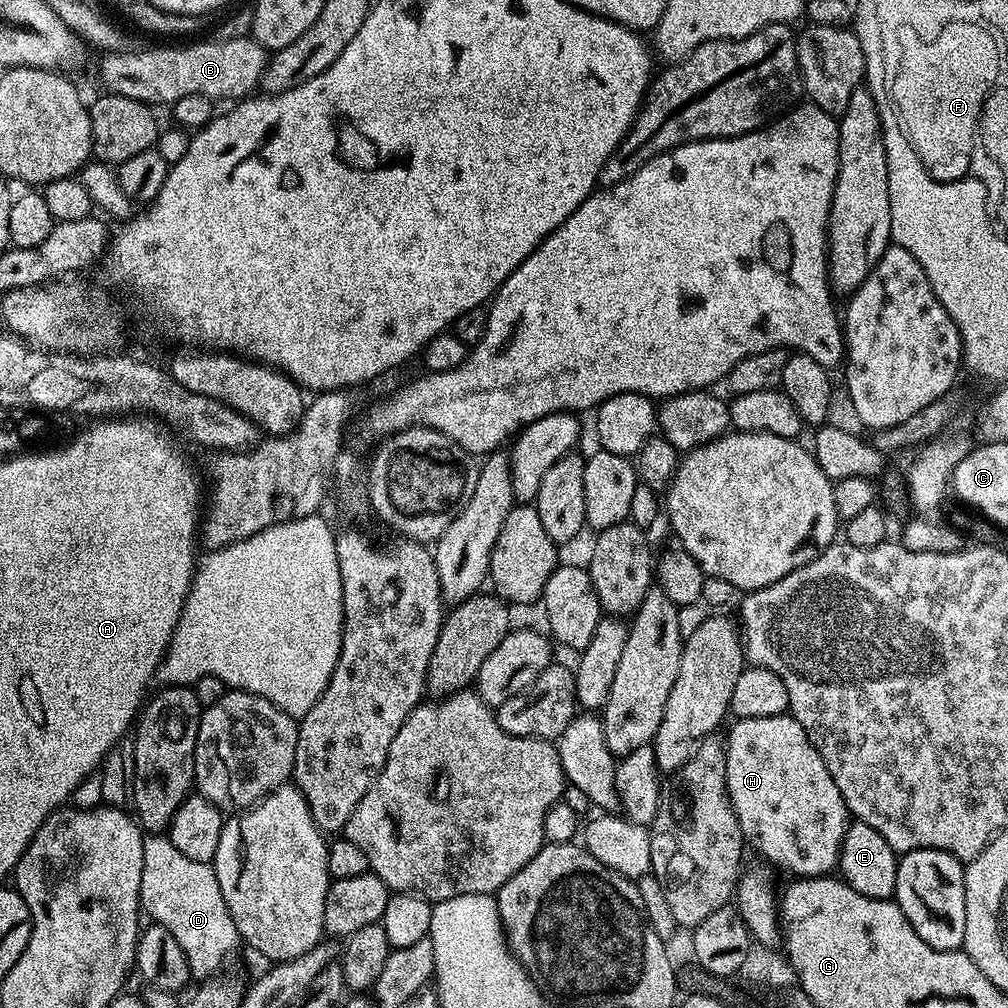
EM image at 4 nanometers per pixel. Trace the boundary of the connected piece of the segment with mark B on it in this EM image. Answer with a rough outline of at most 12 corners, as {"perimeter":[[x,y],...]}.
{"perimeter":[[248,36],[101,59],[108,92],[149,106],[236,102],[269,53]]}

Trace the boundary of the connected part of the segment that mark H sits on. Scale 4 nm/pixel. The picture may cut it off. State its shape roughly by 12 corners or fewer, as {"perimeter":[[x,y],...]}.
{"perimeter":[[791,714],[737,719],[745,841],[796,878],[839,865],[850,813]]}

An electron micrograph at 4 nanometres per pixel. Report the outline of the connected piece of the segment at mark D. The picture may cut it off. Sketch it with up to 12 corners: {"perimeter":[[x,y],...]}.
{"perimeter":[[148,834],[140,906],[193,977],[241,943],[212,864]]}

